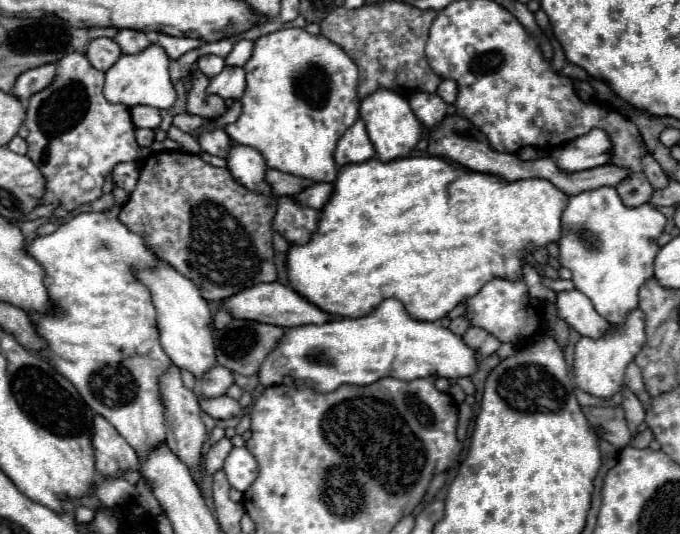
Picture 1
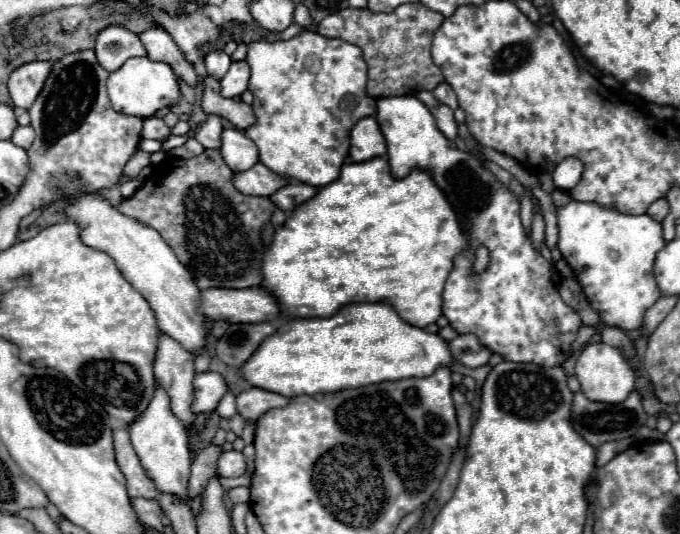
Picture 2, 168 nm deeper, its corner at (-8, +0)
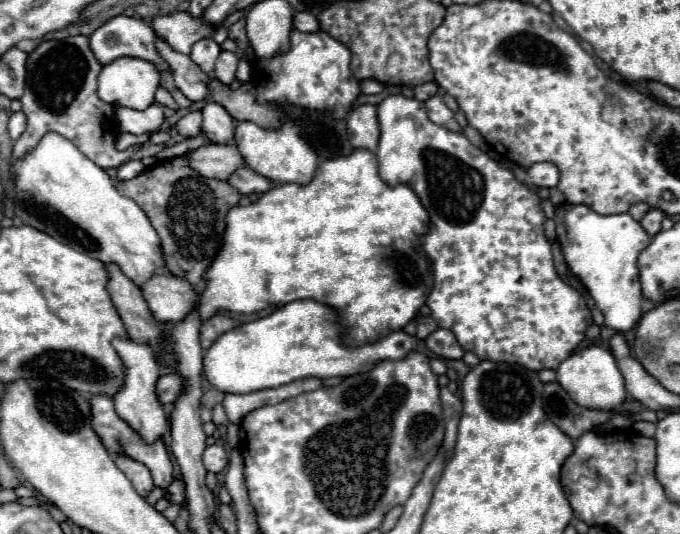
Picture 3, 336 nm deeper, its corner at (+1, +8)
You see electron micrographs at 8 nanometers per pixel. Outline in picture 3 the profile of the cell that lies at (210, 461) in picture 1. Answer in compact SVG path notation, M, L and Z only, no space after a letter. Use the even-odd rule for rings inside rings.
M174 480L174 482L168 486L166 498L168 498L172 504L184 506L184 484L182 484L180 480Z

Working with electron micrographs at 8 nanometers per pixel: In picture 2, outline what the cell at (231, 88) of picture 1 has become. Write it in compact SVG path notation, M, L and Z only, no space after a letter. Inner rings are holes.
M231 62L229 72L221 78L221 96L237 98L247 90L249 66L247 62Z

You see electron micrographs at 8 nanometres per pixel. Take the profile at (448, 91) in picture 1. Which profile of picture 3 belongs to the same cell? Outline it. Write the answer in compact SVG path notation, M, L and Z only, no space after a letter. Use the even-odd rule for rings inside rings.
M432 82L432 84L420 84L414 88L414 98L420 100L420 102L426 102L430 96L434 96L438 92L438 86Z

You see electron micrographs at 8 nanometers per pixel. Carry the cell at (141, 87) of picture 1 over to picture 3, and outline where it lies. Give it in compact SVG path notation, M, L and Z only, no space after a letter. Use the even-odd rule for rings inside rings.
M120 58L104 66L98 76L98 96L112 106L144 110L154 102L160 72L140 58Z

